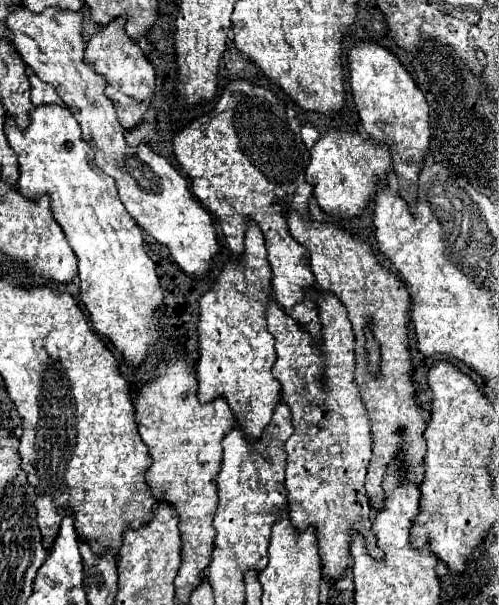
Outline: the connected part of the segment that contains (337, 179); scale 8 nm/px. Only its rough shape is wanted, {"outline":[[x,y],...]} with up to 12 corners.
{"outline":[[329,129],[305,179],[323,211],[355,217],[391,155],[357,131]]}

